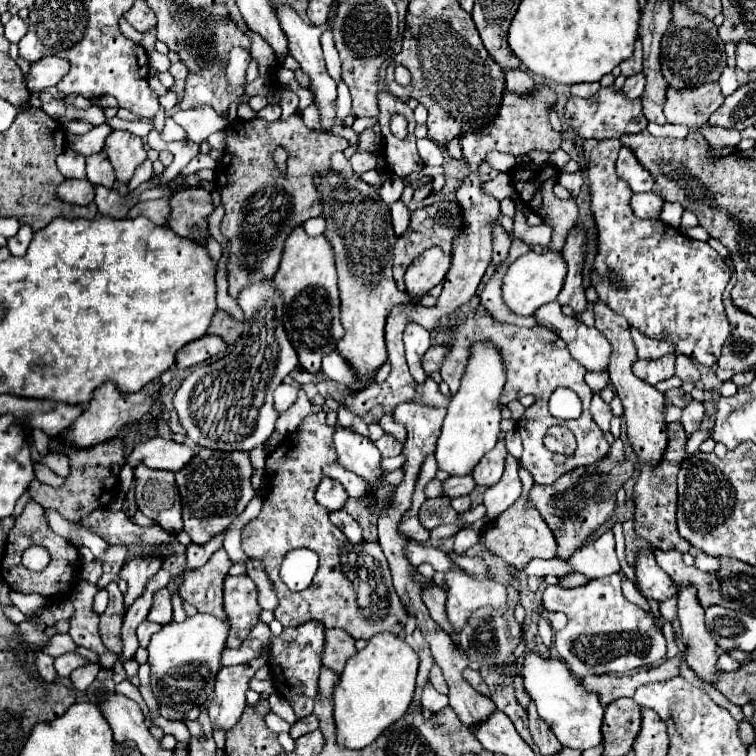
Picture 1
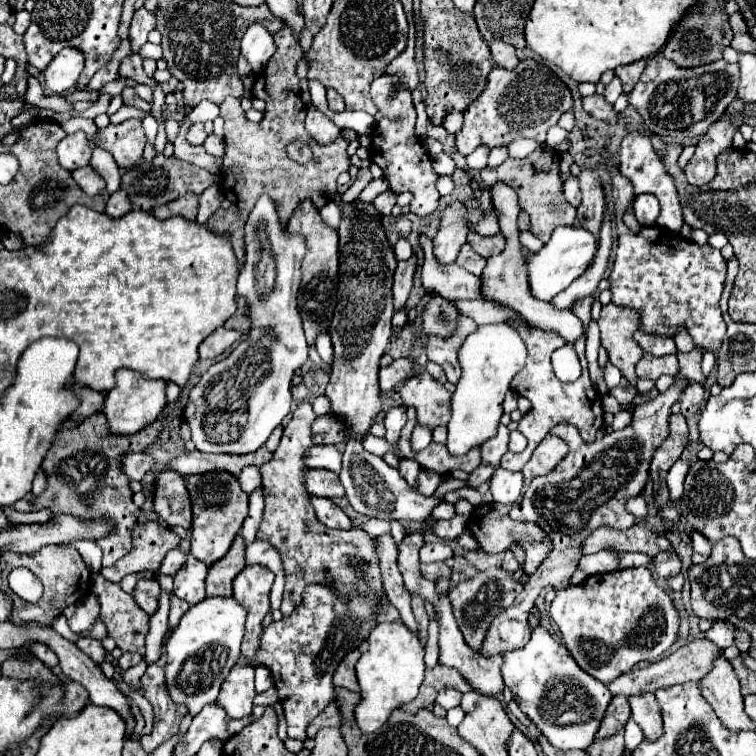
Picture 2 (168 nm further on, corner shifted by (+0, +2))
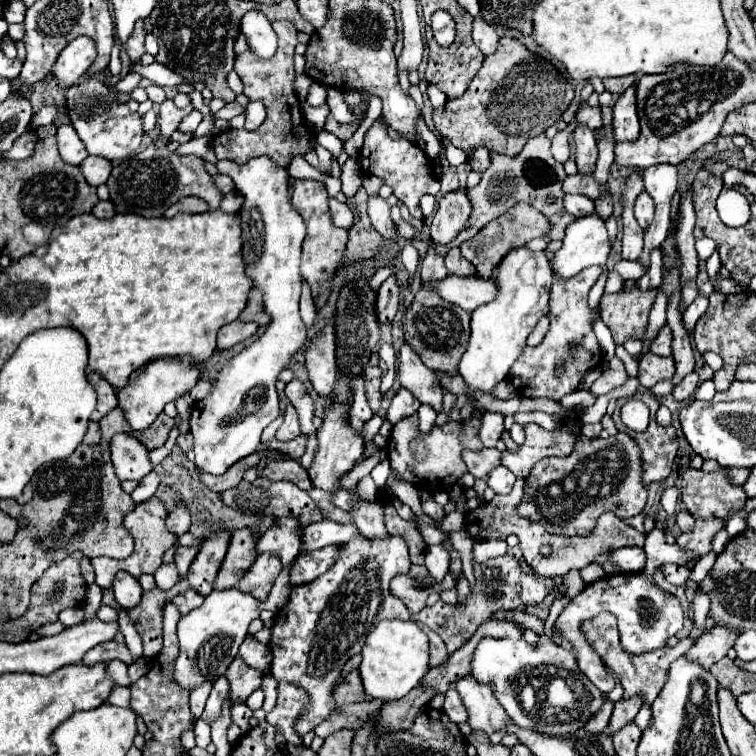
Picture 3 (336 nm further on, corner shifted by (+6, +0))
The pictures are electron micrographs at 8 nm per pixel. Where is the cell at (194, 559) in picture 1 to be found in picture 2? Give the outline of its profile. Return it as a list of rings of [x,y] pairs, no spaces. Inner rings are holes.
[[[190,553],[184,567],[174,575],[174,595],[184,599],[190,605],[196,605],[204,599],[204,579],[208,567],[202,561],[196,561]]]

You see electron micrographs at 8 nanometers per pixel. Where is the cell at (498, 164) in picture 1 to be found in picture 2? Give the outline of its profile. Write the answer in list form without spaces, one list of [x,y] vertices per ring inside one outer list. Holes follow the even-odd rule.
[[[478,147],[474,153],[470,153],[470,155],[466,157],[468,169],[476,169],[476,171],[484,169],[488,155],[490,155],[490,149],[488,149],[488,147]]]

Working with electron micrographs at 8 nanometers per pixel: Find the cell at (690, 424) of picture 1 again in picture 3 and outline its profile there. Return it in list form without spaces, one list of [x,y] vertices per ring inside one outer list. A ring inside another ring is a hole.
[[[690,373],[674,387],[672,395],[676,397],[676,401],[686,401],[686,399],[690,399],[694,395],[696,387],[698,387],[698,373]]]

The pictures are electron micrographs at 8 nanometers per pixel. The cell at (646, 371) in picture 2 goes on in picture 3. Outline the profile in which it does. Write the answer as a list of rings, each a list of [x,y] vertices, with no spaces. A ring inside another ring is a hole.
[[[646,353],[638,363],[638,379],[646,389],[654,387],[662,379],[670,379],[672,375],[674,375],[672,357],[658,357],[656,353]]]

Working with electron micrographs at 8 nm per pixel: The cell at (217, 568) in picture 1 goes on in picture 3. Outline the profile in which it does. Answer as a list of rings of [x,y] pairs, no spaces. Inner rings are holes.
[[[248,527],[232,531],[230,547],[228,547],[224,563],[218,571],[214,587],[216,589],[236,587],[238,581],[242,579],[242,575],[252,567],[256,557],[258,557],[258,553],[256,553],[256,535],[254,535],[254,531],[248,529]]]

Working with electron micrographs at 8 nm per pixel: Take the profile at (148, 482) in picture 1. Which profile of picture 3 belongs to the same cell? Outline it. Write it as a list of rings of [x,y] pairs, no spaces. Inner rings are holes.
[[[178,503],[178,507],[168,513],[166,527],[168,527],[168,531],[172,531],[172,533],[178,535],[178,537],[184,535],[184,533],[188,533],[188,527],[190,527],[190,513],[186,511],[186,507],[184,507],[182,503]]]

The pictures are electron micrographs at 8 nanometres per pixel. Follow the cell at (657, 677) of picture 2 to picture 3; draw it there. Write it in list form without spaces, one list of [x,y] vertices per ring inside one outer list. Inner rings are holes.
[[[716,625],[696,641],[696,645],[686,653],[686,657],[700,661],[704,669],[710,669],[716,661],[726,657],[728,649],[734,647],[738,635],[740,631],[734,631],[726,625]]]

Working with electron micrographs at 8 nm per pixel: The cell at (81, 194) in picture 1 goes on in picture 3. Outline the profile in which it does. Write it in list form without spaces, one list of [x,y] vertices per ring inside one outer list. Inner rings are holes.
[[[90,155],[90,157],[86,157],[86,159],[82,161],[80,169],[82,169],[86,181],[88,181],[90,185],[98,187],[98,185],[106,183],[106,179],[108,179],[108,175],[110,175],[110,171],[112,171],[112,163],[110,163],[108,159],[98,157],[98,155],[94,155],[94,157]]]

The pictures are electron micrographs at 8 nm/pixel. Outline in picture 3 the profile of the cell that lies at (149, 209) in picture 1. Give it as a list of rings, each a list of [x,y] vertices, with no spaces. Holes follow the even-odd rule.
[[[186,197],[186,199],[180,199],[178,203],[174,203],[174,207],[170,207],[166,213],[164,213],[164,217],[172,217],[172,215],[176,215],[176,213],[180,213],[180,211],[184,211],[184,213],[204,213],[204,211],[208,211],[210,207],[208,207],[208,203],[206,201],[202,201],[202,199],[198,199],[198,197]]]

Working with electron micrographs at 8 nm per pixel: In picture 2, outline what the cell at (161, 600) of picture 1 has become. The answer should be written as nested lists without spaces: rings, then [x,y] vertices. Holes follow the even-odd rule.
[[[140,579],[132,595],[134,595],[136,603],[138,603],[148,615],[152,615],[152,613],[156,613],[156,609],[158,609],[160,591],[162,591],[162,589],[160,589],[160,585],[158,585],[156,579]]]

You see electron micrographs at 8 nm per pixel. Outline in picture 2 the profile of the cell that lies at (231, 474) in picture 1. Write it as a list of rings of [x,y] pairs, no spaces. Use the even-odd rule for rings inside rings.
[[[202,473],[184,477],[186,489],[192,501],[192,539],[190,553],[212,565],[230,549],[236,533],[242,527],[242,521],[248,515],[248,495],[242,491],[240,481],[232,477],[232,473]]]

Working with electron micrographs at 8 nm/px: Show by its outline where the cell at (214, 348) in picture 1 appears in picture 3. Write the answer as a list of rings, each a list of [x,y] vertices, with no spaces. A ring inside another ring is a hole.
[[[246,321],[228,323],[218,331],[218,347],[220,349],[230,349],[232,345],[242,343],[242,341],[246,341],[248,337],[252,337],[256,333],[258,333],[258,325],[252,323],[252,321],[250,323],[246,323]]]

